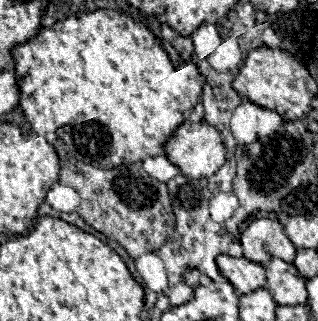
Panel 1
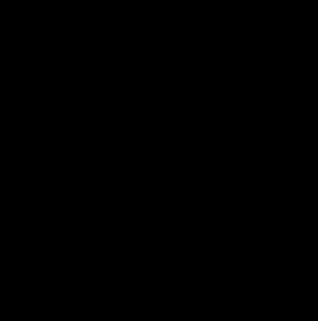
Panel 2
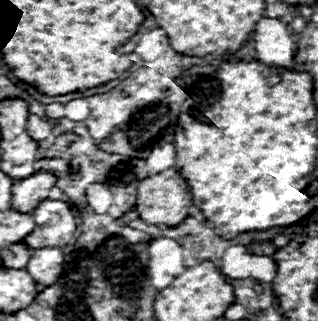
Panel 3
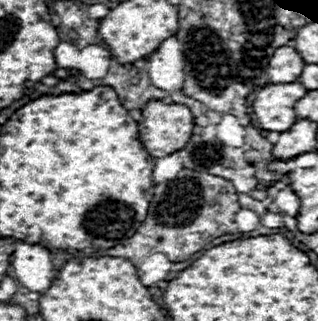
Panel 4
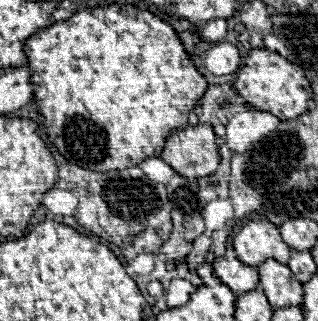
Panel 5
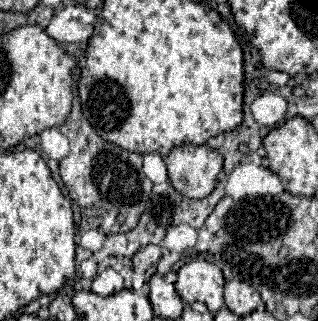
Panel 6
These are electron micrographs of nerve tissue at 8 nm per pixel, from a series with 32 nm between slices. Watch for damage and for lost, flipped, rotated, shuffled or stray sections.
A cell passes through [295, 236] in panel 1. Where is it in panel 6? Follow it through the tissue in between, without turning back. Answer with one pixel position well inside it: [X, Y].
[242, 299]

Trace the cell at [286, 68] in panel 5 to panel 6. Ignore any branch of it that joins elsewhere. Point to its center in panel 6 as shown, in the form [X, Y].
[296, 153]

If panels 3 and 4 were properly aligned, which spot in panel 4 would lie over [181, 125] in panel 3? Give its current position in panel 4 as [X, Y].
[144, 202]

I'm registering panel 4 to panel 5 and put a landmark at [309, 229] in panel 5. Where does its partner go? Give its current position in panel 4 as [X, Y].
[285, 54]

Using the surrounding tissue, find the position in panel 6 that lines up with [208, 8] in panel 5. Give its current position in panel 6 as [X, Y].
[281, 57]

